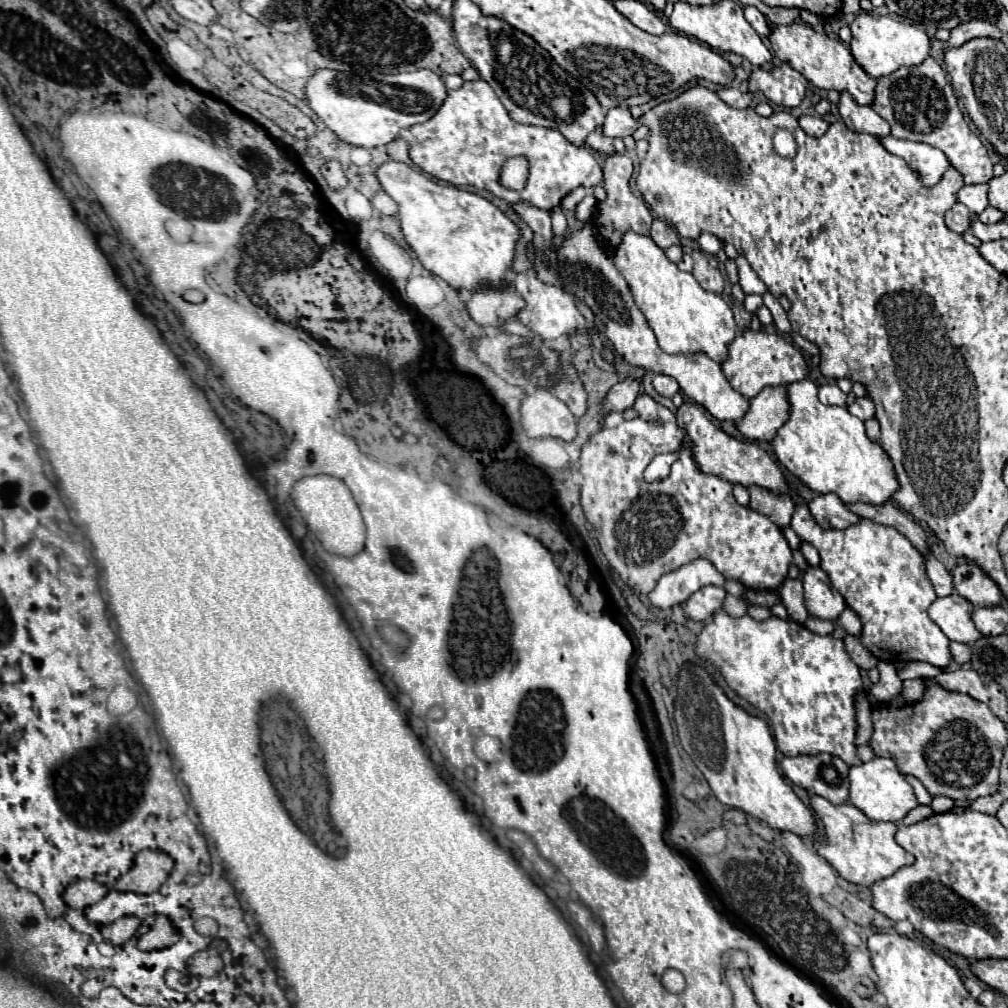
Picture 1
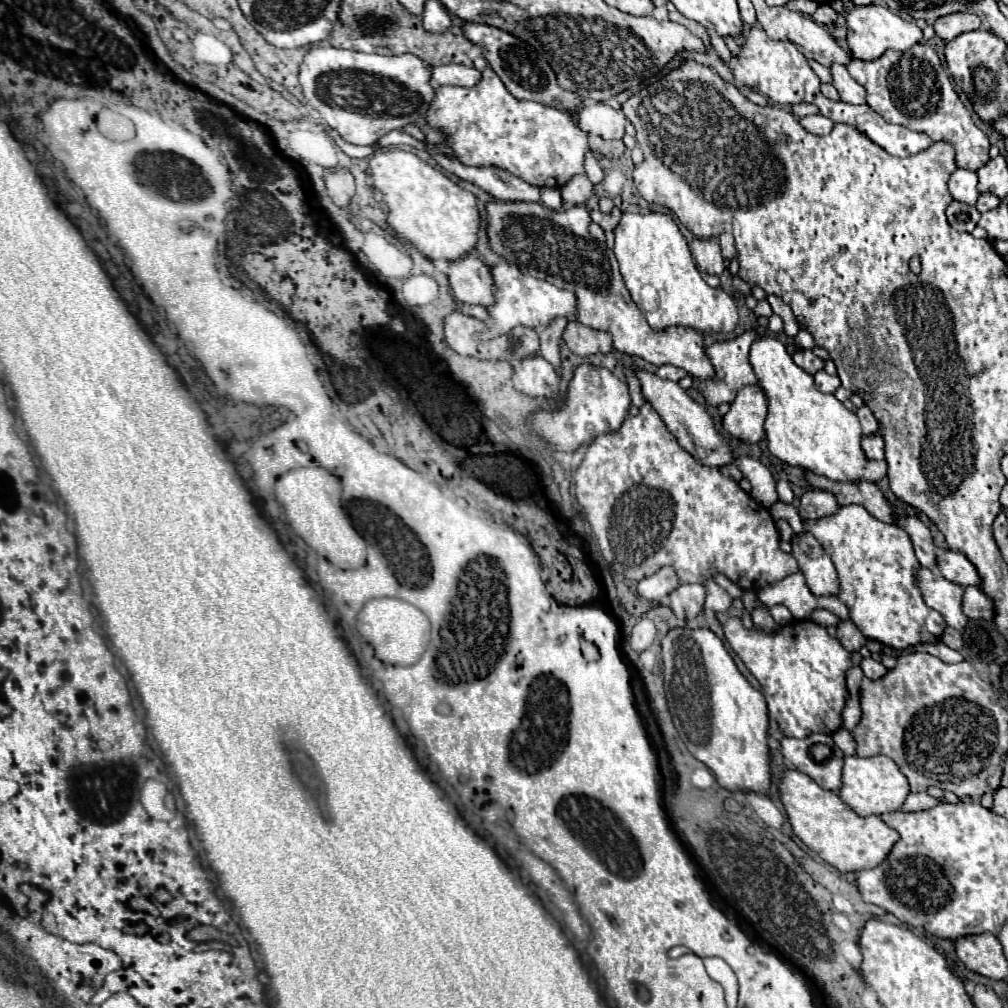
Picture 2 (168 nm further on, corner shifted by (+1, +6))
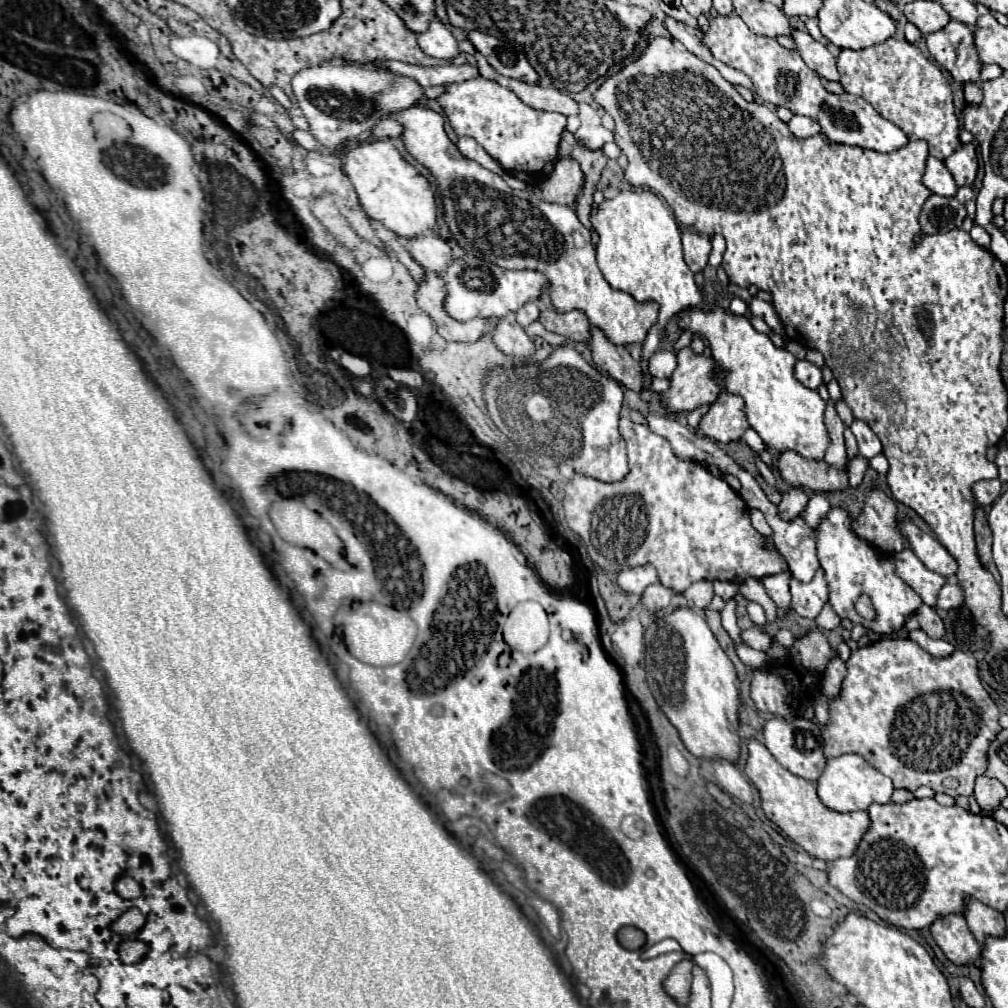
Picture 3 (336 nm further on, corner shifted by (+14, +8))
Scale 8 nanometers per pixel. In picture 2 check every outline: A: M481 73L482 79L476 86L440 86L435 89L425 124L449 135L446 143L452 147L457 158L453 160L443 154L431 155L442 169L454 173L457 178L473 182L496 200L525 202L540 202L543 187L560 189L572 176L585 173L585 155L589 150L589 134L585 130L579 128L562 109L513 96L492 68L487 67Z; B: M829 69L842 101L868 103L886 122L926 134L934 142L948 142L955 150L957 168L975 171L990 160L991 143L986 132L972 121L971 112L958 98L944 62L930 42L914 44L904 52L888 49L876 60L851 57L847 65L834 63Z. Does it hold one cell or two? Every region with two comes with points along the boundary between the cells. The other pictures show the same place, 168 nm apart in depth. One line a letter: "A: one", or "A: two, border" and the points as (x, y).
A: two, border (456, 160), (466, 165), (497, 165), (504, 167), (525, 181), (541, 188)
B: two, border (846, 65), (847, 71), (865, 90), (866, 103)

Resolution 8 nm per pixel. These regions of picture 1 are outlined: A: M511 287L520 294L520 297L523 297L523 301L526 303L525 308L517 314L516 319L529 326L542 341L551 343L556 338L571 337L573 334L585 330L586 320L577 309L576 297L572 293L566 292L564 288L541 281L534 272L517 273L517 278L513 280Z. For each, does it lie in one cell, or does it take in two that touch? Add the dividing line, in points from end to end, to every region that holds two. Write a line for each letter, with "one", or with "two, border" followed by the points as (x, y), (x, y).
A: one

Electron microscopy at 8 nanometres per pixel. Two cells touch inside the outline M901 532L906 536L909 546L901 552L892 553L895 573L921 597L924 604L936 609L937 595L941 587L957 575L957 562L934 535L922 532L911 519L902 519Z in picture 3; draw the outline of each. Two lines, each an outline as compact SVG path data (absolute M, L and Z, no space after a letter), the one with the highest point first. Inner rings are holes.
M902 519L901 532L906 536L908 548L911 548L917 558L929 570L941 574L945 579L955 579L958 571L955 558L947 552L934 535L925 534L911 519Z
M911 548L894 552L892 557L897 576L921 597L924 604L936 609L937 595L949 580L924 566Z

